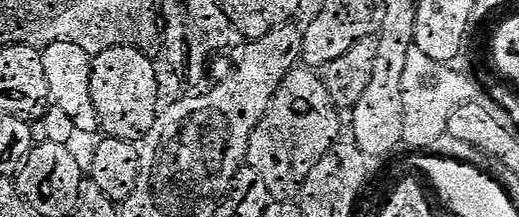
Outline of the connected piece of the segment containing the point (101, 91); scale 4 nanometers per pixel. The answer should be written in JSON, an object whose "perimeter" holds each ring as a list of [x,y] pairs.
{"perimeter":[[[133,45],[112,47],[98,54],[92,61],[92,103],[96,103],[96,115],[101,132],[108,137],[125,141],[141,142],[146,133],[160,119],[158,105],[158,73],[154,70],[155,62]]]}

